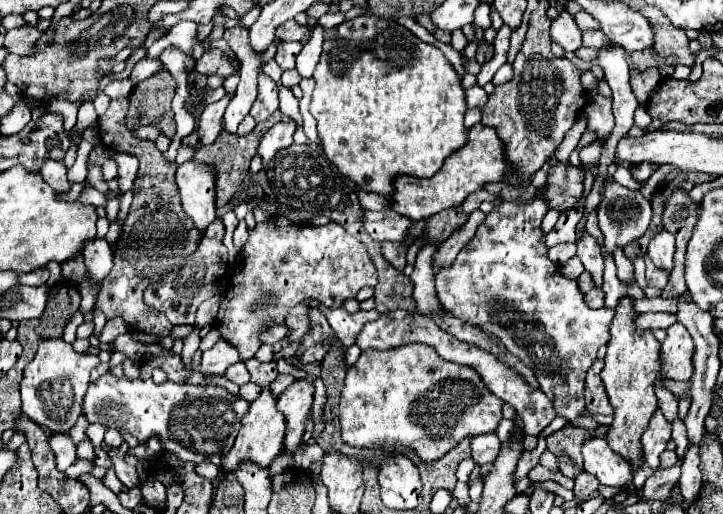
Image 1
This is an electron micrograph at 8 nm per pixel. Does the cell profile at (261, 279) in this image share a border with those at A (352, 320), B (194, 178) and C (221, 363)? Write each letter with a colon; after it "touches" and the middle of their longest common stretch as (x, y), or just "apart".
A: touches (321, 302)
B: apart
C: touches (233, 345)

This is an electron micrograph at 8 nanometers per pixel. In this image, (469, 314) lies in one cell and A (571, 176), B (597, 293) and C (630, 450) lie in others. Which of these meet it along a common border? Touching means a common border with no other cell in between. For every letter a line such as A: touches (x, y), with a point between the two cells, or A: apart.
A: touches (545, 200)
B: touches (589, 306)
C: touches (610, 325)

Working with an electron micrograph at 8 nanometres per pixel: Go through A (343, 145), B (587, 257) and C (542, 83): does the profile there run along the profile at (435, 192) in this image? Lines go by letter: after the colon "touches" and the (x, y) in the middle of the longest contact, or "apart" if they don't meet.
A: touches (437, 170)
B: apart
C: touches (505, 147)

